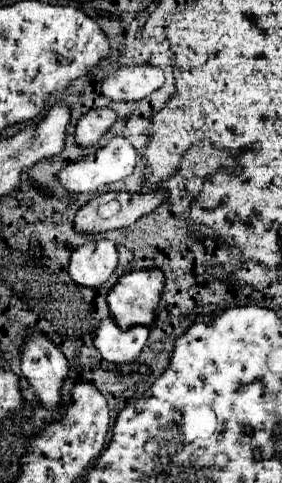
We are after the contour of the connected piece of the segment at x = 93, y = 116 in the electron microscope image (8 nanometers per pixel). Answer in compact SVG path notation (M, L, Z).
M94 108L78 120L76 142L80 146L94 146L106 130L116 122L116 112L112 108Z

